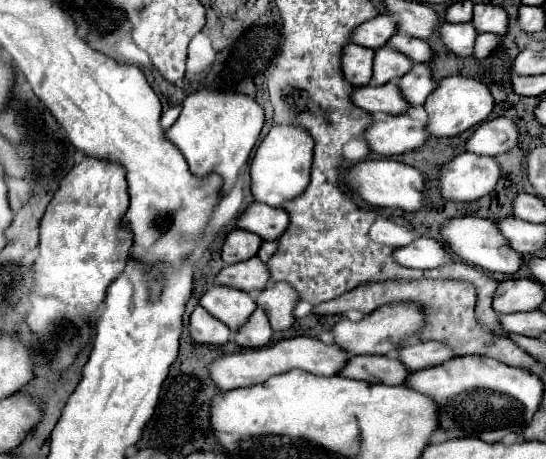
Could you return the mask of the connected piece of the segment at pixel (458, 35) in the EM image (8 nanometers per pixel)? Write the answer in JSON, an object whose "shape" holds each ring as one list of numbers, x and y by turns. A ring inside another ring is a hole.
{"shape":[[444,22,440,28,440,36,442,36,442,42,452,52,456,52,458,56,470,56,474,52,474,42,476,42,478,32,472,26,472,22,468,22,468,24]]}

